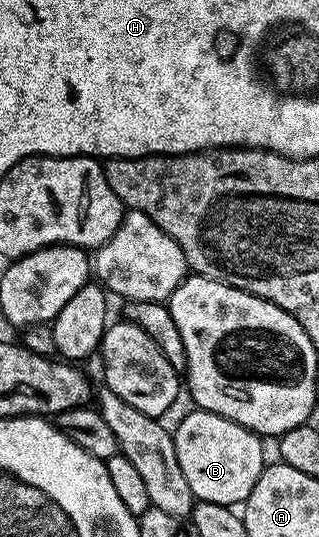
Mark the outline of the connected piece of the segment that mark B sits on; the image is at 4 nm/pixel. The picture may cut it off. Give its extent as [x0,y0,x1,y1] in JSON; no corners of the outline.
[173,410,264,506]

